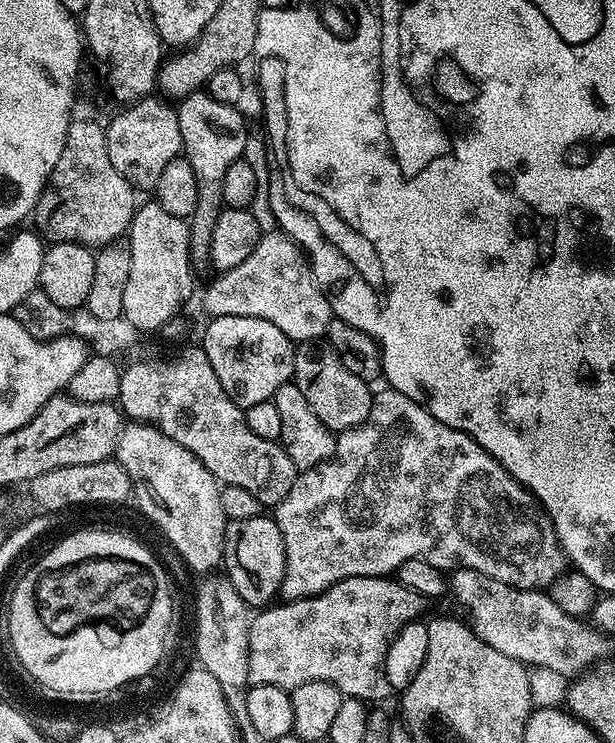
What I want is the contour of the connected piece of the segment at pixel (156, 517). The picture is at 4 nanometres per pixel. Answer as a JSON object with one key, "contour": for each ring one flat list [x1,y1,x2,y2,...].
{"contour":[[129,423,121,431,114,458,130,478,134,500,160,527,161,534,172,543,173,550,194,571,209,573,210,565,224,557,226,521,220,501,220,481,212,477,210,470,206,470,190,450,178,446,178,442,149,424]]}

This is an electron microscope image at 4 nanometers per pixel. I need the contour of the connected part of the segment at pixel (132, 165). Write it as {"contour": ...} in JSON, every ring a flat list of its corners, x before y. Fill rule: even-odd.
{"contour":[[149,94,143,100,123,107,112,121,107,121,104,129,106,150,110,150,110,163,137,190,155,189,166,166,170,166,170,162,177,160,184,151,176,108,159,98,164,99]]}

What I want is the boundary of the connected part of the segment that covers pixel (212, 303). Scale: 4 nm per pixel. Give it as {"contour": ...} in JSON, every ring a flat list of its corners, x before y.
{"contour":[[273,231,261,235,258,246,246,258,246,262,238,262,230,270,219,273,208,284,208,289,204,292,204,308,209,313,209,317,217,316,249,316,250,318,262,318,266,322,274,322,282,334,286,334,293,342,303,342,305,340,318,340,327,333,328,324,334,318,333,301,327,300,320,293,320,284,313,275,313,270,306,270,306,267,300,272,300,260,305,253,295,241,281,234,279,231]]}

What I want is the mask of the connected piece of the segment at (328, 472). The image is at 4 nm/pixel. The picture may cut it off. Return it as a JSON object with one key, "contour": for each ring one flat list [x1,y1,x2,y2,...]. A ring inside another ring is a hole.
{"contour":[[385,387,383,391,377,391,373,395,372,409,363,424,347,428,336,436,335,457,318,465,317,468,299,473,290,494,286,494,281,504,275,505,274,519,282,534,282,542,286,550,283,595,288,600,301,600,304,596,317,596,319,592,325,592,327,588,346,578,388,576,393,570,399,568,402,562,414,557,422,557,424,561,430,562,432,566,443,572,458,567,466,568,486,574,487,577,512,585,516,589,547,589,554,582,556,575,565,571,566,557,560,550,551,520,543,508,536,503,534,495,517,483,489,452,482,450,482,446,478,446,478,442,474,442,464,431,454,430,438,422,438,418,431,416,418,402,406,398,406,394,398,394,389,387]]}

